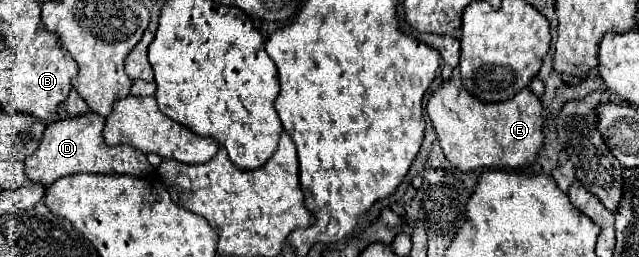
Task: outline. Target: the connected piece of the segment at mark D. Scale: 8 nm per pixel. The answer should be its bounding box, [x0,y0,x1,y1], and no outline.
[24,114,155,186]

